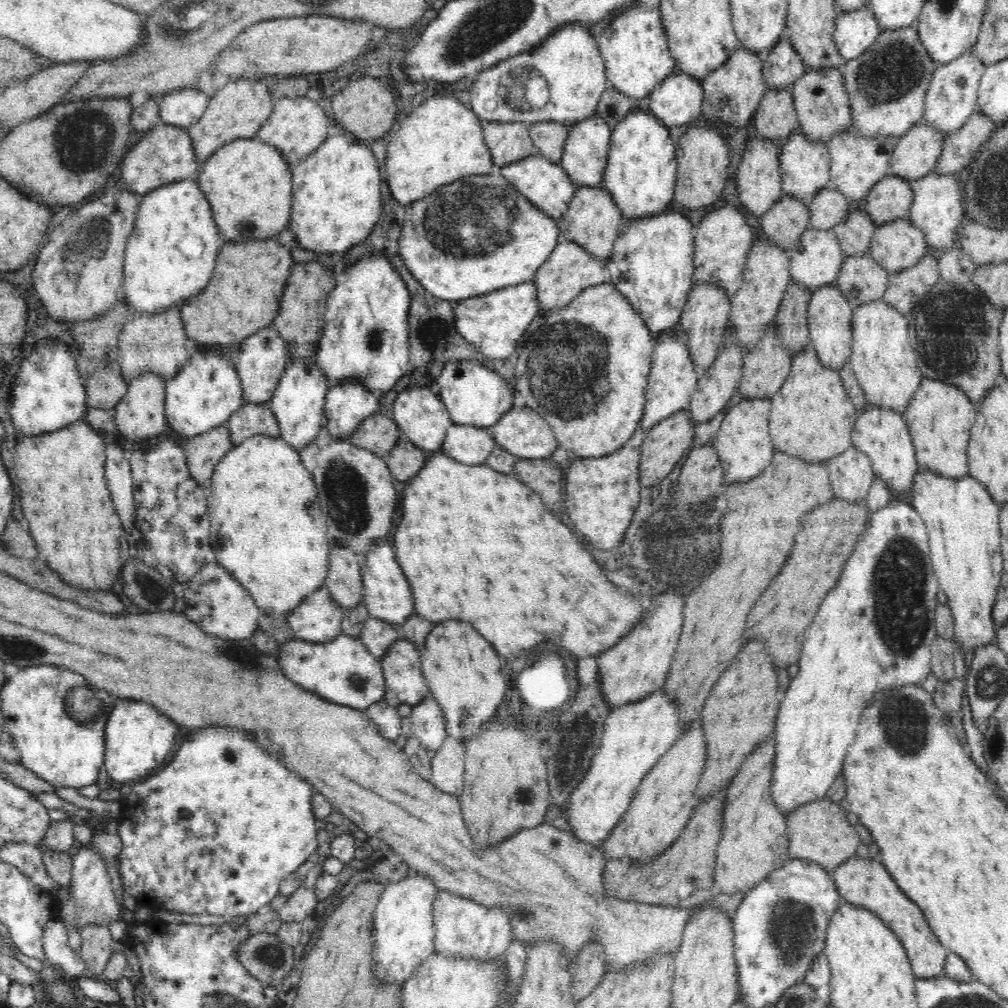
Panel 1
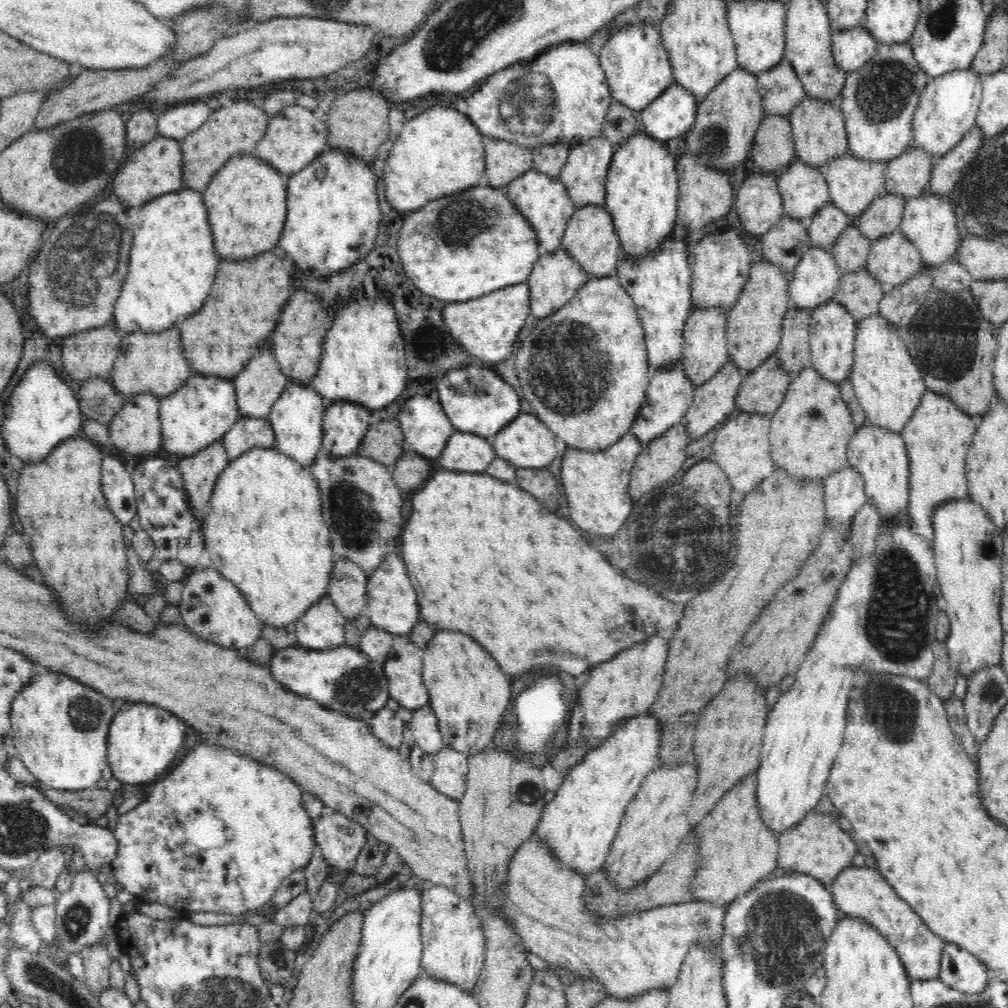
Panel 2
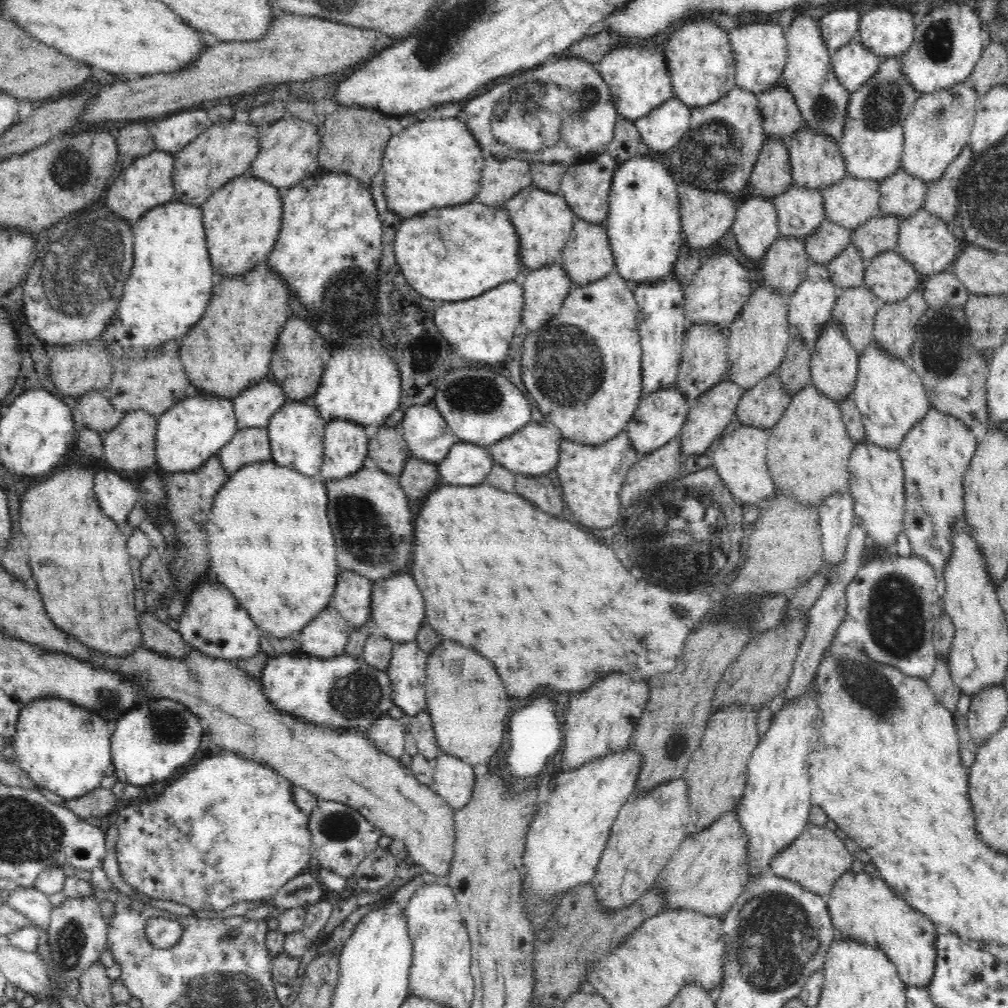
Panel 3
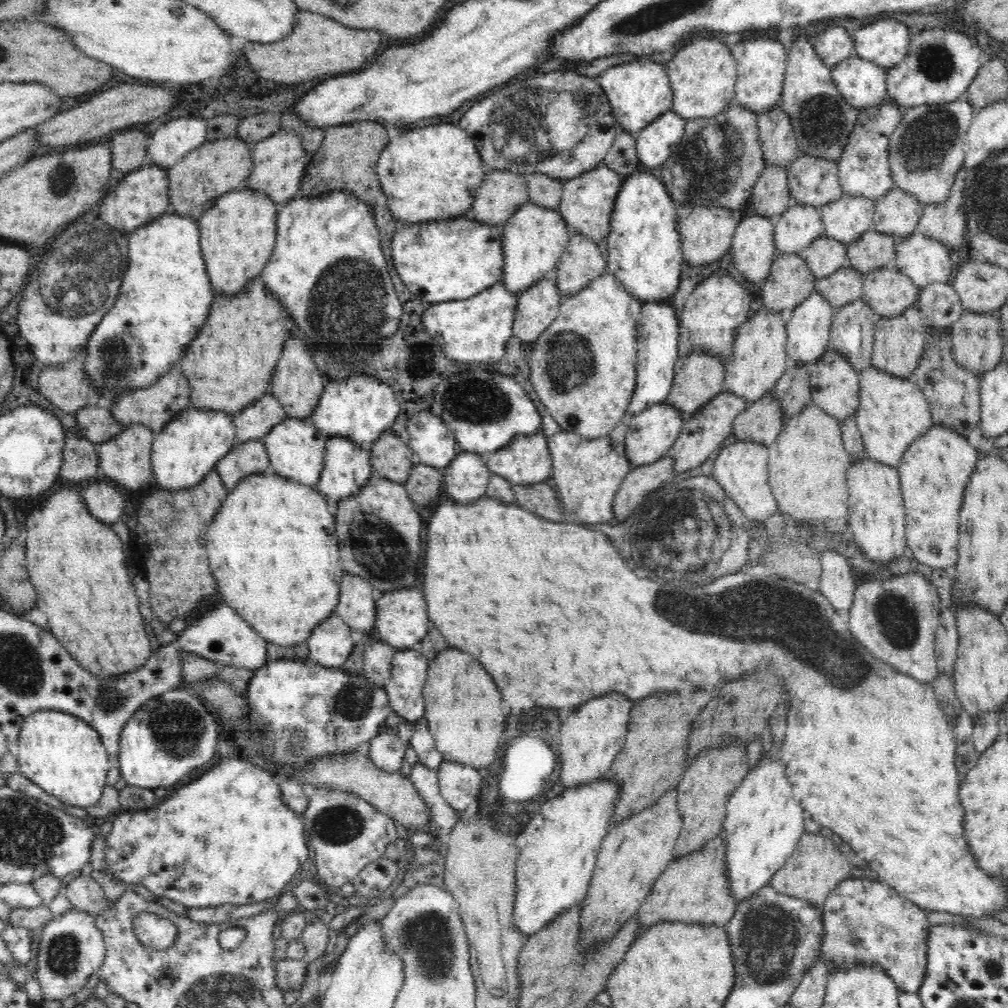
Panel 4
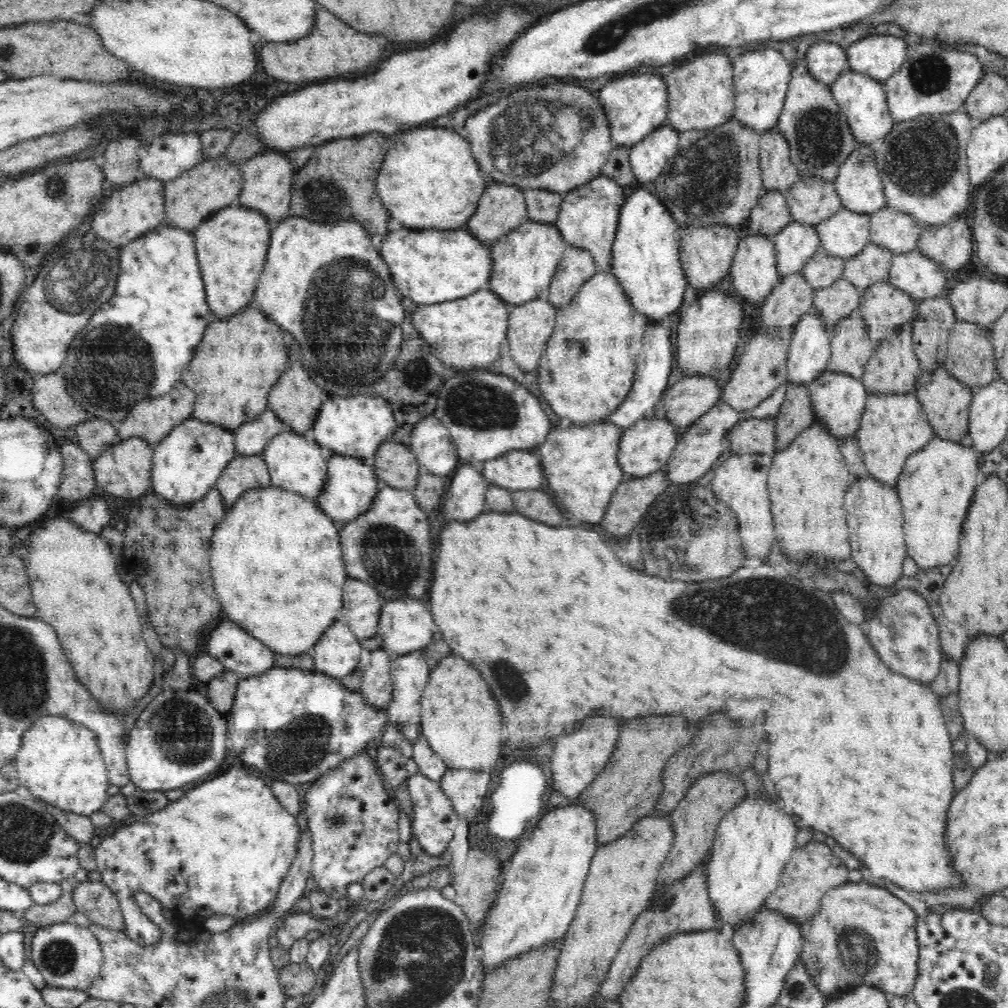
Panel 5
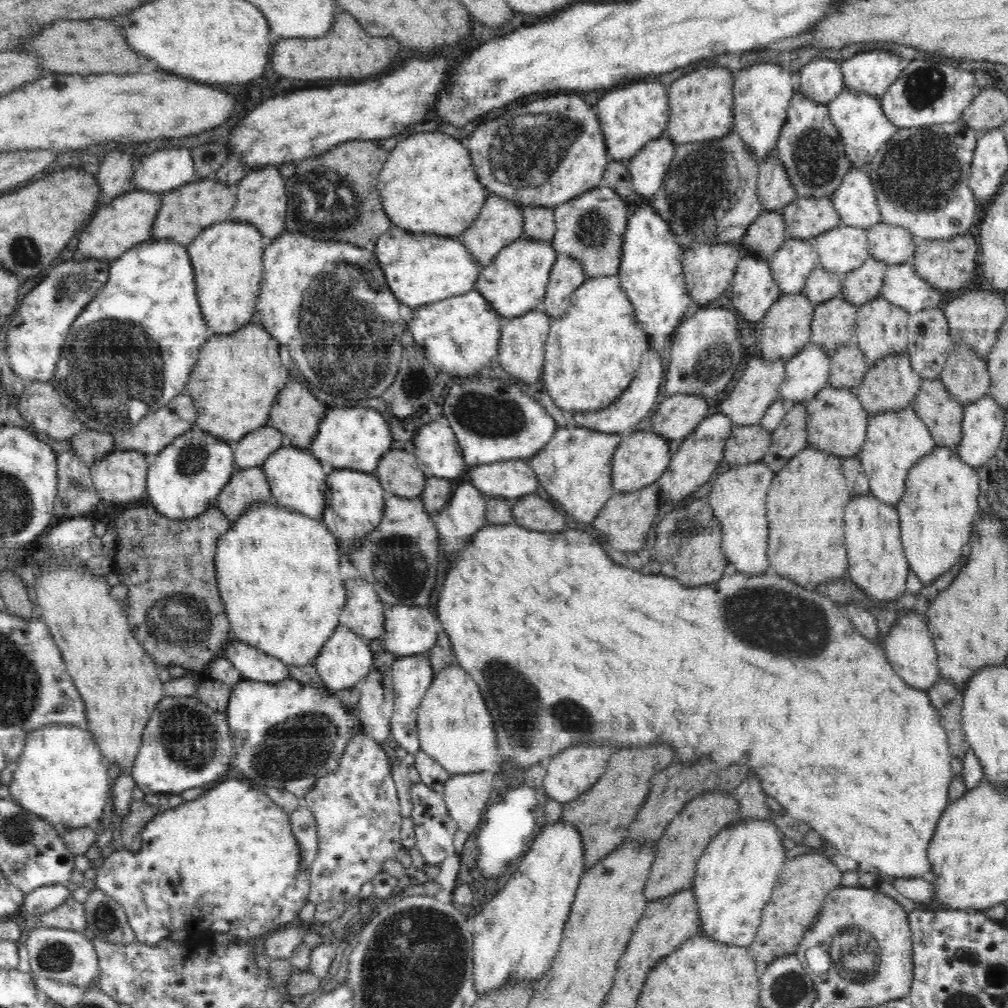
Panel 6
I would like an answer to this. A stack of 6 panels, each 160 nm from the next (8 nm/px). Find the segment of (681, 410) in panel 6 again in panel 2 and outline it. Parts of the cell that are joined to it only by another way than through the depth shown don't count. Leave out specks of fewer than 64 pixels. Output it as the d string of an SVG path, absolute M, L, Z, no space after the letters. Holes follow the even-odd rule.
M724 307L692 308L686 319L682 334L684 339L682 359L680 361L686 377L692 385L698 387L710 380L716 372L730 361L727 349L726 327L727 311Z

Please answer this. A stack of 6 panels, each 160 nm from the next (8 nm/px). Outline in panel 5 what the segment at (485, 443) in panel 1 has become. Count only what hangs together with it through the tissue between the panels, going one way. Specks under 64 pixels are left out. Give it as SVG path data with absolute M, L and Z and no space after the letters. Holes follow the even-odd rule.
M461 463L450 475L442 508L450 521L474 520L486 511L486 494L490 484L478 465Z

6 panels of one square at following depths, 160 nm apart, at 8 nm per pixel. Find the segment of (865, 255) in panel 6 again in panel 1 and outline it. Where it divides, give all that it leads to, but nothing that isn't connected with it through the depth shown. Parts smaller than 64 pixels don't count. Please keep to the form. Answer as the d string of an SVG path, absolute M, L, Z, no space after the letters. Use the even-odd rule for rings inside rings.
M853 126L832 135L827 142L830 154L830 180L828 186L838 189L848 202L864 198L873 184L889 174L890 161L897 143L896 137L872 137L860 135Z

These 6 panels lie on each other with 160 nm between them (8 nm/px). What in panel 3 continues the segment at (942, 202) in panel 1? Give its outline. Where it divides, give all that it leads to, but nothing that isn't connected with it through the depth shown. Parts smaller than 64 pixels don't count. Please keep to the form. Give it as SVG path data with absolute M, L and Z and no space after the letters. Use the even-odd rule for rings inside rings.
M918 209L913 215L906 217L899 224L897 248L895 249L906 261L914 265L914 269L923 277L929 277L952 269L956 258L956 238L948 229L948 223L940 217Z

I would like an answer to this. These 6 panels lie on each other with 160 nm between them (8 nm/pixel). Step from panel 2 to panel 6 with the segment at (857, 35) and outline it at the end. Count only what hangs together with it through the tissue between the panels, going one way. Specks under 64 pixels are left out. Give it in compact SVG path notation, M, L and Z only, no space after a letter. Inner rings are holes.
M844 89L826 104L832 123L836 125L844 151L850 160L851 166L868 165L878 153L878 149L899 129L886 118L880 98L866 93L855 93L850 89Z

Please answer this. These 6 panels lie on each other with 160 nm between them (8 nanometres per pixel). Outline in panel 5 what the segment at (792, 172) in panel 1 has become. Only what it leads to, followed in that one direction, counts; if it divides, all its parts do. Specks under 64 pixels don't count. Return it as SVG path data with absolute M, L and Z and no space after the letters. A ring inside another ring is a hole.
M794 220L771 237L774 243L779 278L802 271L803 266L820 251L820 237L814 225Z

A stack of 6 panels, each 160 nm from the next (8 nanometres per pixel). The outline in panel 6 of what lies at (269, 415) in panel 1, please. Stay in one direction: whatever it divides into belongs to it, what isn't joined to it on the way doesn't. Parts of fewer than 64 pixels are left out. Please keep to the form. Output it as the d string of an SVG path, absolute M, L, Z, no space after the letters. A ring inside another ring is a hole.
M261 467L236 468L221 491L216 505L231 523L252 506L274 504L274 496Z

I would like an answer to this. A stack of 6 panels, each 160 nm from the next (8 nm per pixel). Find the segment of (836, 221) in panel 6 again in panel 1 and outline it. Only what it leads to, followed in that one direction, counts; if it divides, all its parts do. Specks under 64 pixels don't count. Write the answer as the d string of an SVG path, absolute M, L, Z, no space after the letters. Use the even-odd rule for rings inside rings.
M806 69L802 77L790 86L794 97L794 109L799 122L799 130L810 141L828 142L832 135L845 131L853 126L852 111L850 110L850 97L844 87L841 69Z

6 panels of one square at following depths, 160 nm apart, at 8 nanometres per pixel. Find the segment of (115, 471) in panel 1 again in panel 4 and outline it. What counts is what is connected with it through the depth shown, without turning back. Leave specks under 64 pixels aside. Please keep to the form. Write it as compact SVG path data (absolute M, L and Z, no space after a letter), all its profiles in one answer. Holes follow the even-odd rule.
M96 480L83 486L83 496L88 511L104 524L114 524L120 521L126 506L126 498L120 494L117 487L109 484L108 480Z

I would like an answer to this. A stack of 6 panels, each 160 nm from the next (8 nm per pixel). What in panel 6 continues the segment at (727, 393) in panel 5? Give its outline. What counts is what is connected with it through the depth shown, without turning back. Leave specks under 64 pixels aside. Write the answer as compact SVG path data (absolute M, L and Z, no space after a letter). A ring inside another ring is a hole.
M751 358L744 374L734 386L734 390L728 394L726 400L722 400L720 410L729 416L733 425L754 426L761 424L762 416L770 408L771 404L780 398L780 388L785 379L785 362L782 359L765 360L764 358Z

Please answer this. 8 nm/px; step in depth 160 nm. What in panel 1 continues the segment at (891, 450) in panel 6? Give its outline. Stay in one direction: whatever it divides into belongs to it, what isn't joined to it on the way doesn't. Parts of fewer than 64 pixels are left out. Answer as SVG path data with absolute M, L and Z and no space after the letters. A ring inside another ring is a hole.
M882 299L875 300L853 309L851 331L850 364L868 402L903 414L923 379L910 342L908 317Z

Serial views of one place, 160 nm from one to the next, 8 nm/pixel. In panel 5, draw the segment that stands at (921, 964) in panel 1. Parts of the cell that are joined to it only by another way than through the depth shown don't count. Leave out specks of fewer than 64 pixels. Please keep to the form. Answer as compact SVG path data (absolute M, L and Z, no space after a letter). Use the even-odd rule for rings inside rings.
M863 881L842 884L826 892L820 911L802 930L804 948L800 962L827 1001L840 991L849 991L858 986L874 986L888 995L910 996L919 974L917 918L915 911L886 886L873 886Z

